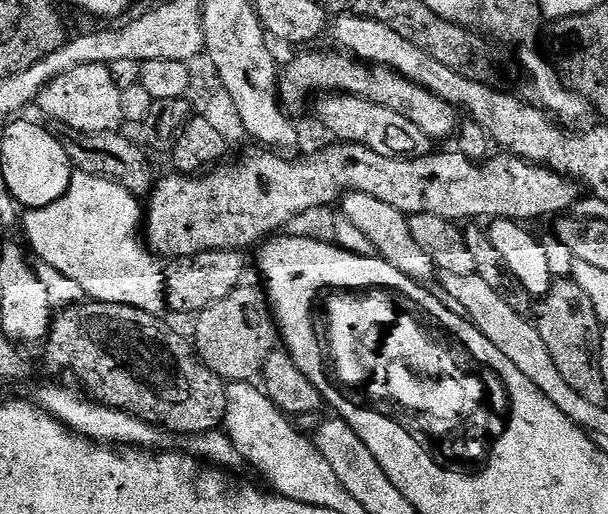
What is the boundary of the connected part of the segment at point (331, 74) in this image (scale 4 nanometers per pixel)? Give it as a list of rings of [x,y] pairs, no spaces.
[[[301,51],[298,53],[301,53],[298,55],[297,58],[294,59],[293,62],[290,63],[289,66],[284,66],[283,72],[280,74],[279,77],[279,96],[282,100],[282,102],[289,103],[289,101],[301,101],[304,99],[305,96],[308,95],[308,93],[317,93],[320,94],[322,91],[340,91],[342,93],[355,93],[358,97],[367,97],[369,100],[374,101],[375,103],[379,103],[383,107],[391,107],[395,111],[399,111],[402,113],[406,119],[411,119],[411,123],[415,123],[415,127],[420,130],[420,132],[426,137],[435,137],[439,141],[445,141],[448,139],[449,136],[452,138],[454,134],[458,132],[459,129],[459,120],[457,121],[457,113],[459,114],[458,106],[452,105],[451,103],[447,103],[443,99],[439,99],[439,95],[431,92],[429,89],[423,88],[422,85],[419,83],[415,83],[411,79],[407,79],[404,75],[397,72],[396,69],[387,69],[383,65],[374,65],[370,67],[366,62],[344,52],[344,51],[336,51],[337,53],[305,53],[309,51]]]

